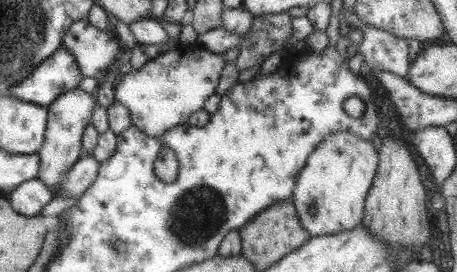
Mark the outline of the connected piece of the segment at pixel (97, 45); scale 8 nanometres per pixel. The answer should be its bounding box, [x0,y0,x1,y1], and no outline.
[61,20,124,85]

